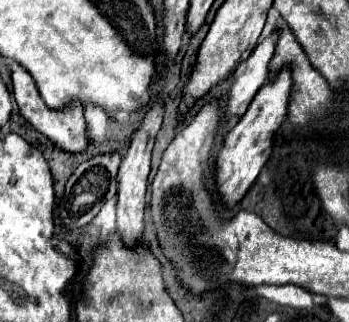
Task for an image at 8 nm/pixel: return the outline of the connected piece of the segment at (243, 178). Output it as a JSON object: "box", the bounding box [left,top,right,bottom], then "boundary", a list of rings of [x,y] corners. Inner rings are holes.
{"box":[217,66,293,206],"boundary":[[[281,66],[281,70],[257,92],[257,96],[253,98],[253,102],[249,104],[247,112],[241,116],[237,126],[233,126],[225,136],[225,146],[217,156],[217,188],[221,198],[229,206],[237,204],[245,196],[245,192],[253,186],[259,172],[267,164],[275,144],[275,134],[287,118],[291,86],[293,80],[291,80],[289,66]]]}

